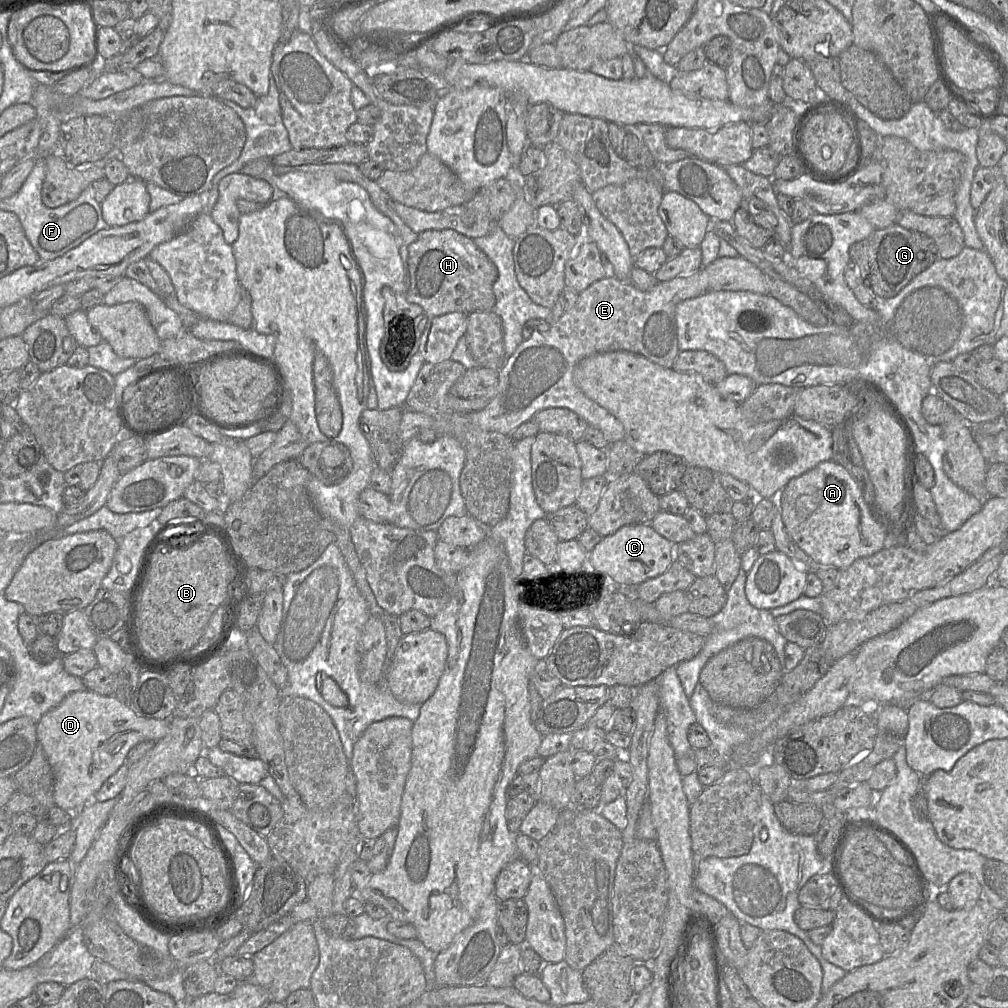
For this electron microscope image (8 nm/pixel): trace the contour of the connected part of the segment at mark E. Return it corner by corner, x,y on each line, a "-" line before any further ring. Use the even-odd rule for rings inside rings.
702,269
693,274
680,274
669,281
657,282
648,291
641,291
630,282
620,281
612,275
595,281
578,293
575,305
563,312
548,331
535,334
517,346
513,354
507,357
499,369
498,391
495,397
484,409
467,413
467,416
482,430
510,435
518,426
531,420
542,409
567,408
580,416
588,425
600,429
610,444
623,439
622,423
605,408
588,398
574,383
575,366
585,357
596,353
628,351
642,355
664,368
672,368
680,352
675,318
676,307
680,302
698,297
707,291
708,281
706,275
702,274

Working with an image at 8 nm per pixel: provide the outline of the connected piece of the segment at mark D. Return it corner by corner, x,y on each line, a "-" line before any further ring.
87,689
69,694
36,723
37,741
43,748
54,775
55,805
67,812
79,812
90,802
96,801
95,793
124,764
131,748
143,741
158,741
168,732
168,720
142,717
115,695
105,696

